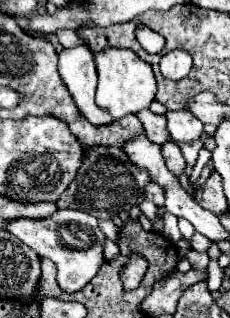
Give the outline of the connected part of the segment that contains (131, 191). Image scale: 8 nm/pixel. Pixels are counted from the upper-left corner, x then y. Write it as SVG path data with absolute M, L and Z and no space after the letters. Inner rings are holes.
M120 147L88 149L76 179L60 195L56 205L58 209L80 209L88 215L94 215L96 219L112 219L118 217L120 211L130 211L132 207L140 205L146 199L144 187L150 181L152 181L150 173L128 161L128 155Z

